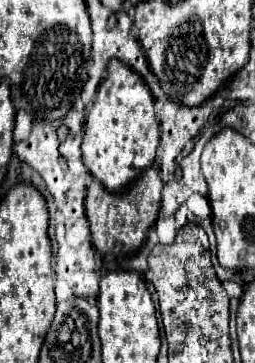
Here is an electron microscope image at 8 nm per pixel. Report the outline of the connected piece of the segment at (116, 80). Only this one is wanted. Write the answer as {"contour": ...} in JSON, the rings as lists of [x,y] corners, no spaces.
{"contour":[[[112,60],[108,74],[102,80],[92,110],[84,124],[82,154],[90,174],[110,192],[130,190],[132,182],[154,164],[160,142],[160,124],[154,112],[154,96],[142,76],[130,70],[124,62]]]}

